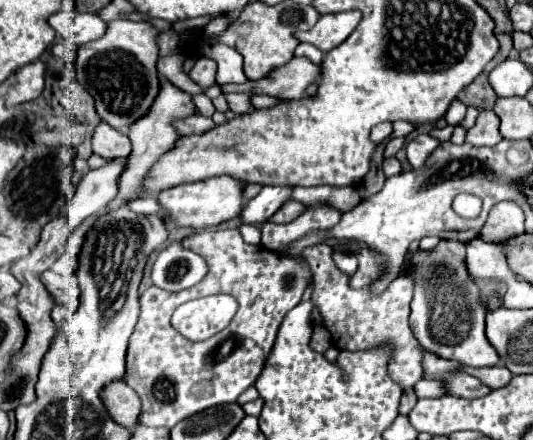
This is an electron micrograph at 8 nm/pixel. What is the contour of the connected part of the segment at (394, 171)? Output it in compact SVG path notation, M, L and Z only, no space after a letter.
M395 157L385 158L382 169L387 178L397 175L402 171L401 163Z

